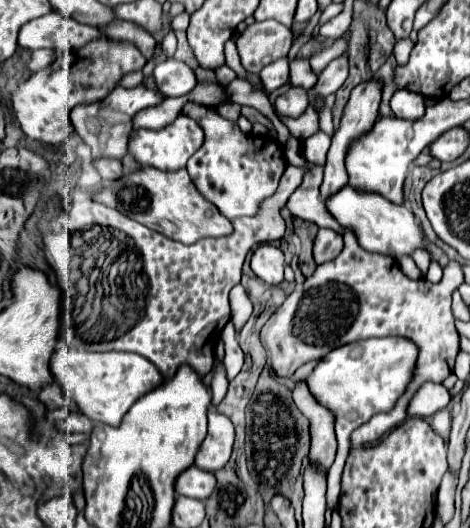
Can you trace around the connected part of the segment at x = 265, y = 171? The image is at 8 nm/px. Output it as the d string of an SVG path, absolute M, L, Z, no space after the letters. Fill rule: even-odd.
M189 103L183 113L191 113L203 131L207 133L207 141L203 149L199 149L191 161L187 161L187 171L195 181L195 187L213 203L227 219L237 217L253 217L259 209L259 203L275 193L279 177L283 175L287 161L283 155L283 147L265 135L243 135L237 125L217 115L215 109L205 105Z

